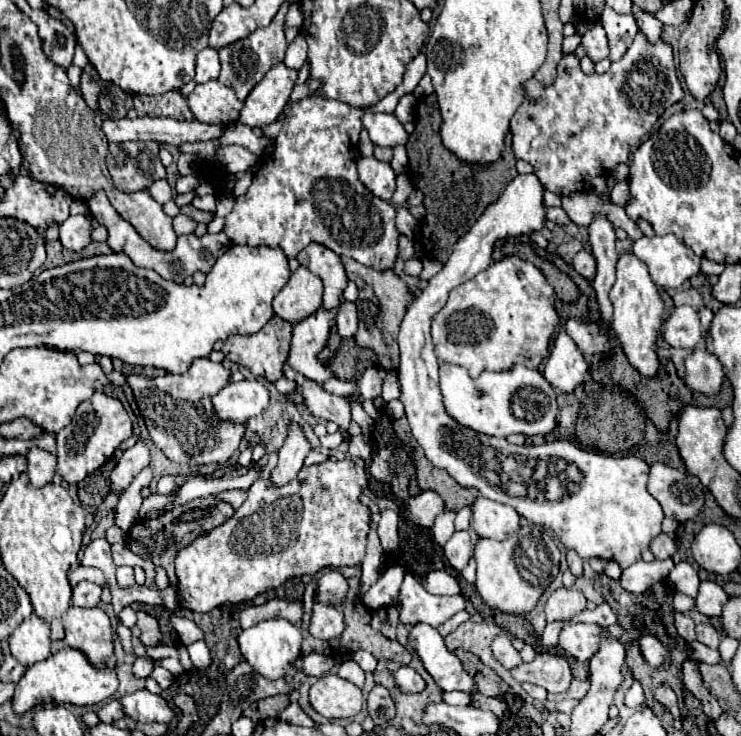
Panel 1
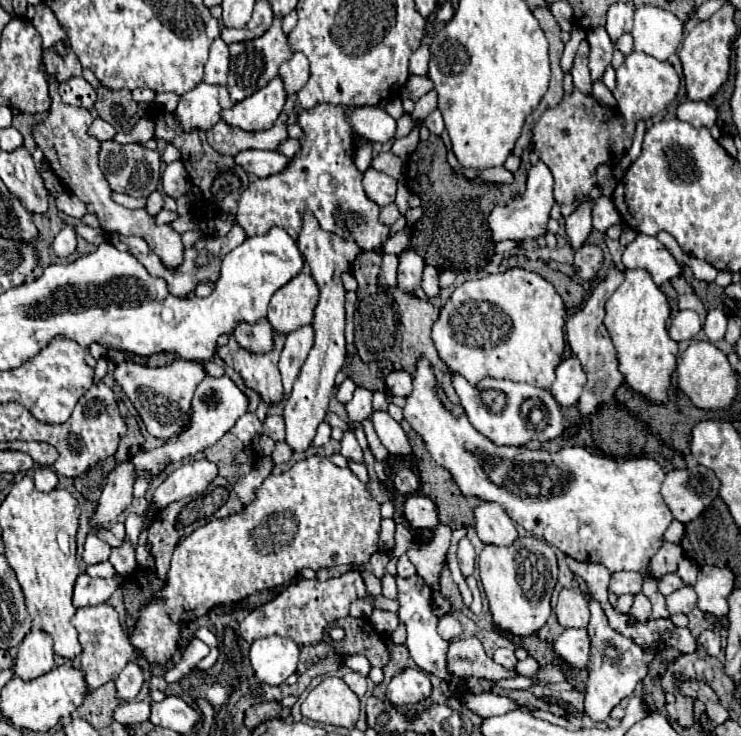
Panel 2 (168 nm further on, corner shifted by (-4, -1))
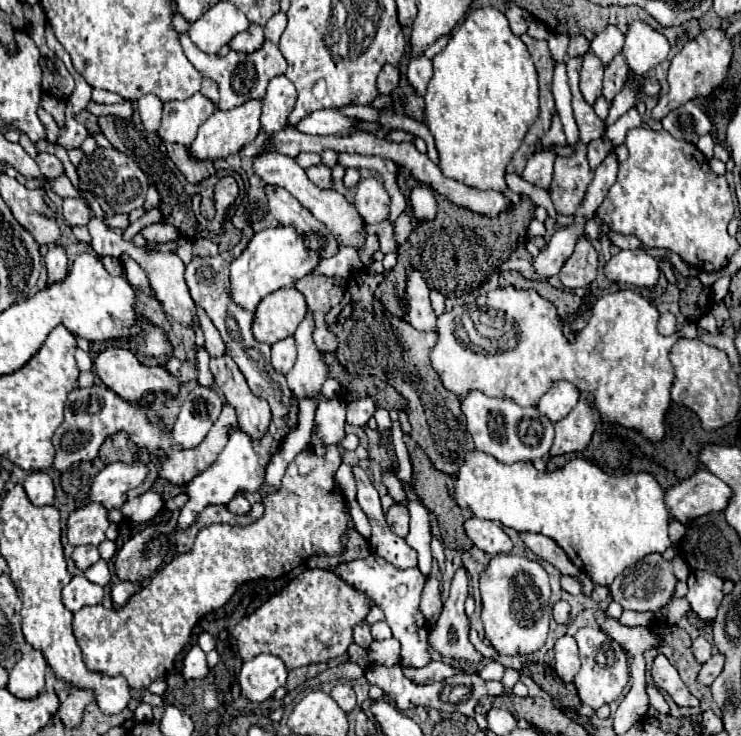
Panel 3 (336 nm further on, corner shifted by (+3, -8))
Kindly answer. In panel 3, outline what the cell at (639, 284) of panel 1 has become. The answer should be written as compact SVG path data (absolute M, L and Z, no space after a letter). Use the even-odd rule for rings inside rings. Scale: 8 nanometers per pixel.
M498 287L480 295L476 303L468 307L454 307L438 317L438 343L432 349L430 359L432 367L440 373L444 387L458 399L464 399L470 391L482 391L488 397L508 397L522 407L534 407L554 381L564 379L576 385L578 391L592 393L592 407L600 413L600 421L636 429L648 441L660 443L664 437L664 415L670 407L670 387L674 381L674 369L668 353L678 338L696 338L697 327L695 323L686 321L677 337L662 337L656 331L658 317L658 309L640 293L632 289L616 291L602 295L592 307L588 325L568 339L562 331L556 307L550 301L532 289L518 291L514 287ZM466 311L474 329L466 329Z

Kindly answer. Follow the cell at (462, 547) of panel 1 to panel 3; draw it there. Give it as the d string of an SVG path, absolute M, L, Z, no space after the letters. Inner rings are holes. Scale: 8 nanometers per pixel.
M458 569L452 579L450 595L444 603L444 611L440 613L436 625L428 631L428 645L442 657L478 665L484 661L484 655L476 651L476 647L468 639L470 625L464 613L466 597L468 597L468 577L464 569Z

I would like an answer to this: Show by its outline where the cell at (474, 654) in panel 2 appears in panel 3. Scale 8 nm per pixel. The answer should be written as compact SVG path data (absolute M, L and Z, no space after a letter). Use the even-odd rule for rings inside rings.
M430 661L428 665L420 667L420 669L408 669L408 667L402 667L404 669L404 675L418 683L418 685L426 685L426 683L434 683L434 681L442 681L442 679L448 679L456 673L462 673L462 669L456 669L456 667L450 667L442 661Z

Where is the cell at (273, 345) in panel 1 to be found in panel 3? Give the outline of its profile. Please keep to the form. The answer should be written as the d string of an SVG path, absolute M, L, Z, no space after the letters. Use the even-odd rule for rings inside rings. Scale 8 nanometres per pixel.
M224 355L218 359L210 359L210 371L214 375L216 387L224 393L226 403L230 403L236 409L240 431L248 433L252 441L264 437L270 425L268 403L252 395L248 383L244 381L244 375L240 373L240 369L236 369L232 357ZM222 363L224 363L224 371L222 371Z

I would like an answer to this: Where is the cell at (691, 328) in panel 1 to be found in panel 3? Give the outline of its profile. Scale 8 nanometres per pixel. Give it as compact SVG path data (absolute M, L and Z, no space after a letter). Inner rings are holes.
M662 313L658 321L660 335L674 335L676 333L676 317L672 313Z

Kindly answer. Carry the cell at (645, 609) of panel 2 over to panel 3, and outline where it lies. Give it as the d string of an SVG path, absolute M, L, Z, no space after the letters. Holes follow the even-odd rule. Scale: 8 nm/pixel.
M650 553L648 557L640 559L636 565L630 565L628 569L624 569L624 573L620 573L612 581L610 593L612 593L612 599L616 603L620 603L624 609L632 609L632 611L640 611L640 613L646 613L646 611L658 613L664 605L670 603L676 581L678 579L672 573L672 563L666 561L660 553Z

